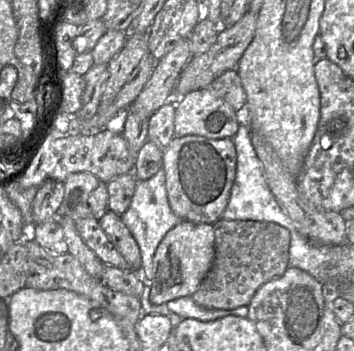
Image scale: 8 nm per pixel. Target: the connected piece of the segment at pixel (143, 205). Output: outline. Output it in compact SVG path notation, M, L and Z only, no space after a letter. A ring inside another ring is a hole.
M163 167L150 179L137 179L130 206L127 211L121 215L121 219L131 232L140 249L142 265L140 269L135 272L139 275L139 279L141 275L149 279L149 284L145 286L151 286L154 277L153 259L156 250L165 235L182 221L170 208L166 191L165 170Z

